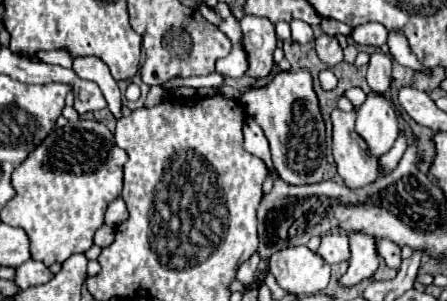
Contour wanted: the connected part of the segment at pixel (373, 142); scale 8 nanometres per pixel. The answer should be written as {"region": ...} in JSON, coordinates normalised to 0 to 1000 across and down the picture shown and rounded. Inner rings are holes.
{"region":[[[828,302],[814,349],[801,362],[796,442],[823,475],[828,502],[850,522],[872,502],[890,435],[890,389],[872,329]]]}

